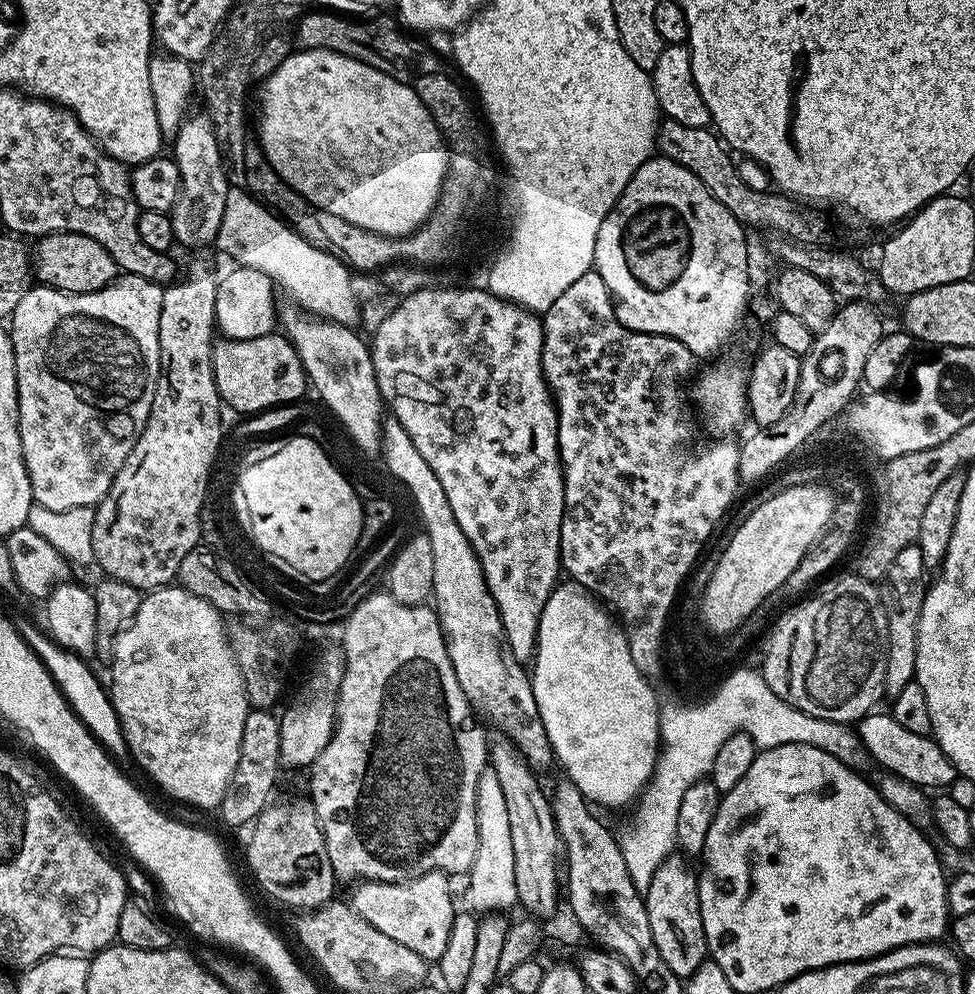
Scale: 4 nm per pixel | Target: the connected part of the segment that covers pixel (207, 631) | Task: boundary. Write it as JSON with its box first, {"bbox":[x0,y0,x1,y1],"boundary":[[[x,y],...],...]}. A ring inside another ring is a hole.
{"bbox":[110,586,250,810],"boundary":[[[179,586],[153,588],[141,599],[136,616],[117,633],[114,639],[116,649],[112,652],[110,697],[133,761],[137,765],[141,764],[148,771],[149,778],[166,795],[173,796],[174,799],[181,800],[184,804],[193,804],[196,808],[212,808],[212,810],[219,809],[230,778],[238,766],[238,750],[242,750],[242,730],[246,727],[246,714],[250,710],[242,670],[238,666],[236,655],[232,652],[230,632],[227,627],[224,629],[224,623],[226,623],[225,617],[213,604],[190,594],[185,588]]]}

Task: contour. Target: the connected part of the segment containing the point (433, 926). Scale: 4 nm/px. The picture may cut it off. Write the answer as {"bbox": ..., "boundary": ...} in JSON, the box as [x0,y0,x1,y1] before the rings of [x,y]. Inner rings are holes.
{"bbox":[350,872,458,962],"boundary":[[[427,872],[403,884],[378,884],[364,882],[350,899],[350,906],[374,930],[382,930],[394,942],[402,942],[402,946],[414,950],[426,962],[438,962],[446,950],[446,942],[450,942],[452,923],[458,915],[458,908],[452,905],[452,884],[443,872]]]}

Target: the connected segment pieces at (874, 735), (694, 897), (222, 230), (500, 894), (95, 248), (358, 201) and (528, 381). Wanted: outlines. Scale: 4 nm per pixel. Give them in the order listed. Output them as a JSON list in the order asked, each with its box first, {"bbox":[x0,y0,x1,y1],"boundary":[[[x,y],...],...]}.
[{"bbox":[858,710,958,790],"boundary":[[[880,710],[859,721],[858,731],[860,740],[866,746],[869,757],[881,764],[885,773],[906,778],[906,782],[914,782],[919,788],[933,790],[951,789],[952,783],[957,780],[958,773],[956,767],[946,758],[946,754],[935,742],[932,736],[913,734],[911,730],[906,730],[890,714],[884,716]]]},{"bbox":[643,854,709,978],"boundary":[[[673,854],[667,856],[658,866],[654,878],[650,882],[648,891],[643,893],[646,917],[650,920],[650,934],[654,934],[654,943],[658,946],[658,953],[662,954],[662,960],[674,975],[687,978],[709,959],[708,943],[706,942],[706,930],[702,926],[702,906],[700,905],[700,886],[697,873],[692,873],[689,861],[683,855]]]},{"bbox":[214,189,361,328],"boundary":[[[229,189],[214,244],[232,258],[235,265],[262,270],[275,285],[282,290],[284,288],[292,296],[291,301],[297,307],[303,308],[309,315],[351,328],[361,323],[349,267],[335,253],[310,245],[245,189]]]},{"bbox":[468,766,517,912],"boundary":[[[491,766],[479,776],[476,817],[479,824],[478,854],[468,873],[470,898],[482,912],[502,912],[517,903],[517,886],[514,881],[514,846],[511,845],[510,824],[506,802],[498,782],[497,772]]]},{"bbox":[34,232,118,292],"boundary":[[[52,232],[35,241],[34,276],[41,285],[63,292],[93,292],[117,279],[118,269],[114,258],[94,238],[73,232]]]},{"bbox":[258,48,450,238],"boundary":[[[300,48],[293,50],[269,76],[263,77],[260,88],[260,137],[258,143],[260,151],[274,166],[274,170],[291,188],[302,198],[306,198],[313,208],[338,214],[338,218],[346,218],[354,226],[362,230],[375,232],[380,238],[399,238],[418,231],[430,218],[436,203],[440,201],[440,194],[444,190],[444,179],[448,172],[450,149],[440,127],[434,122],[430,110],[422,106],[415,87],[411,83],[399,80],[380,68],[372,68],[353,56],[335,52],[329,48]]]},{"bbox":[371,286,564,662],"boundary":[[[433,286],[403,297],[394,312],[378,326],[376,332],[371,333],[372,361],[381,401],[386,402],[391,415],[406,430],[406,434],[410,434],[410,442],[414,442],[418,454],[426,458],[426,466],[430,466],[438,482],[442,482],[442,490],[446,490],[450,510],[454,510],[454,518],[458,518],[458,526],[462,526],[462,534],[466,534],[474,554],[480,560],[486,586],[489,587],[490,594],[497,603],[498,614],[501,615],[506,648],[511,659],[528,662],[536,655],[536,635],[542,610],[562,576],[560,531],[564,517],[564,469],[560,467],[556,401],[552,399],[552,389],[548,387],[548,381],[544,379],[542,370],[544,321],[537,313],[529,312],[528,309],[521,308],[511,300],[503,300],[501,296],[496,295],[495,291],[483,292],[480,288],[466,287]]]}]

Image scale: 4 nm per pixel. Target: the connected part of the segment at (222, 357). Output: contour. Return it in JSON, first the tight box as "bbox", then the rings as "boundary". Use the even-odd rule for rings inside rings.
{"bbox":[212,334,309,414],"boundary":[[[269,334],[249,340],[220,338],[212,346],[212,369],[221,401],[236,412],[257,414],[299,401],[309,387],[304,363],[283,334]]]}

